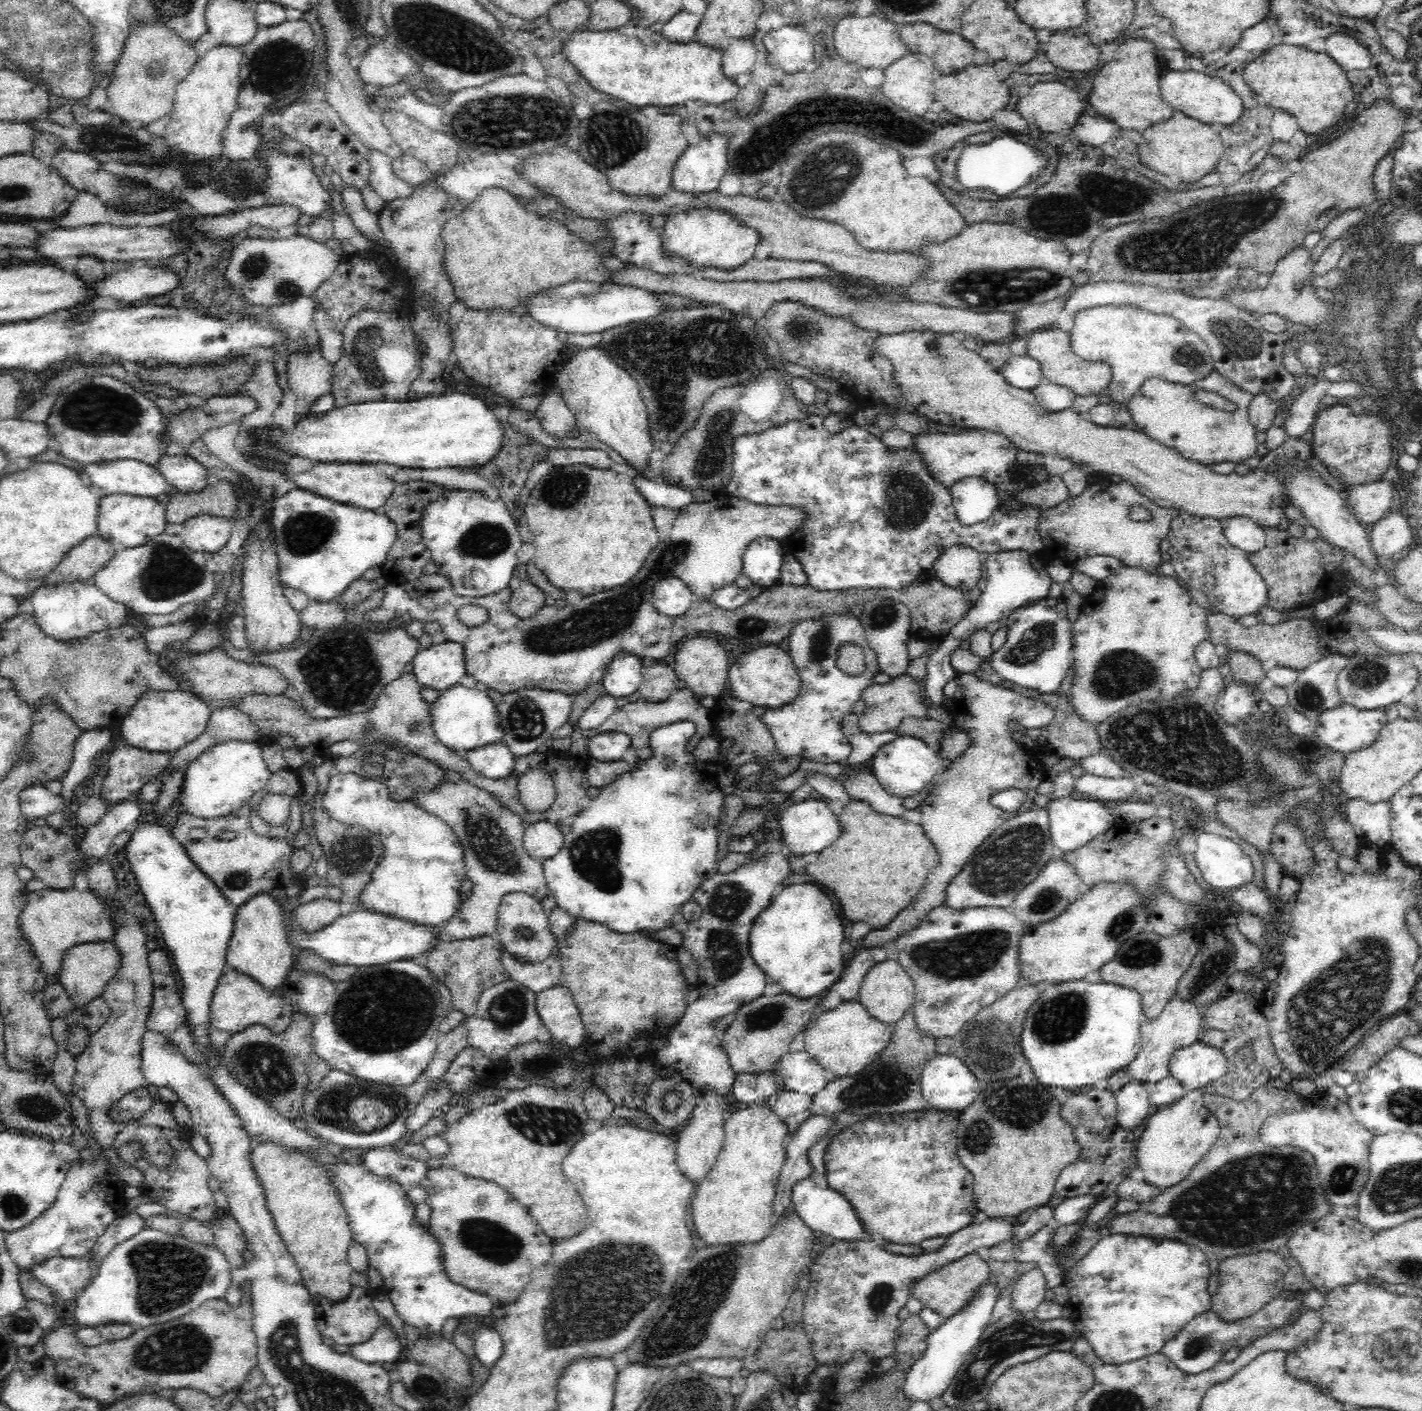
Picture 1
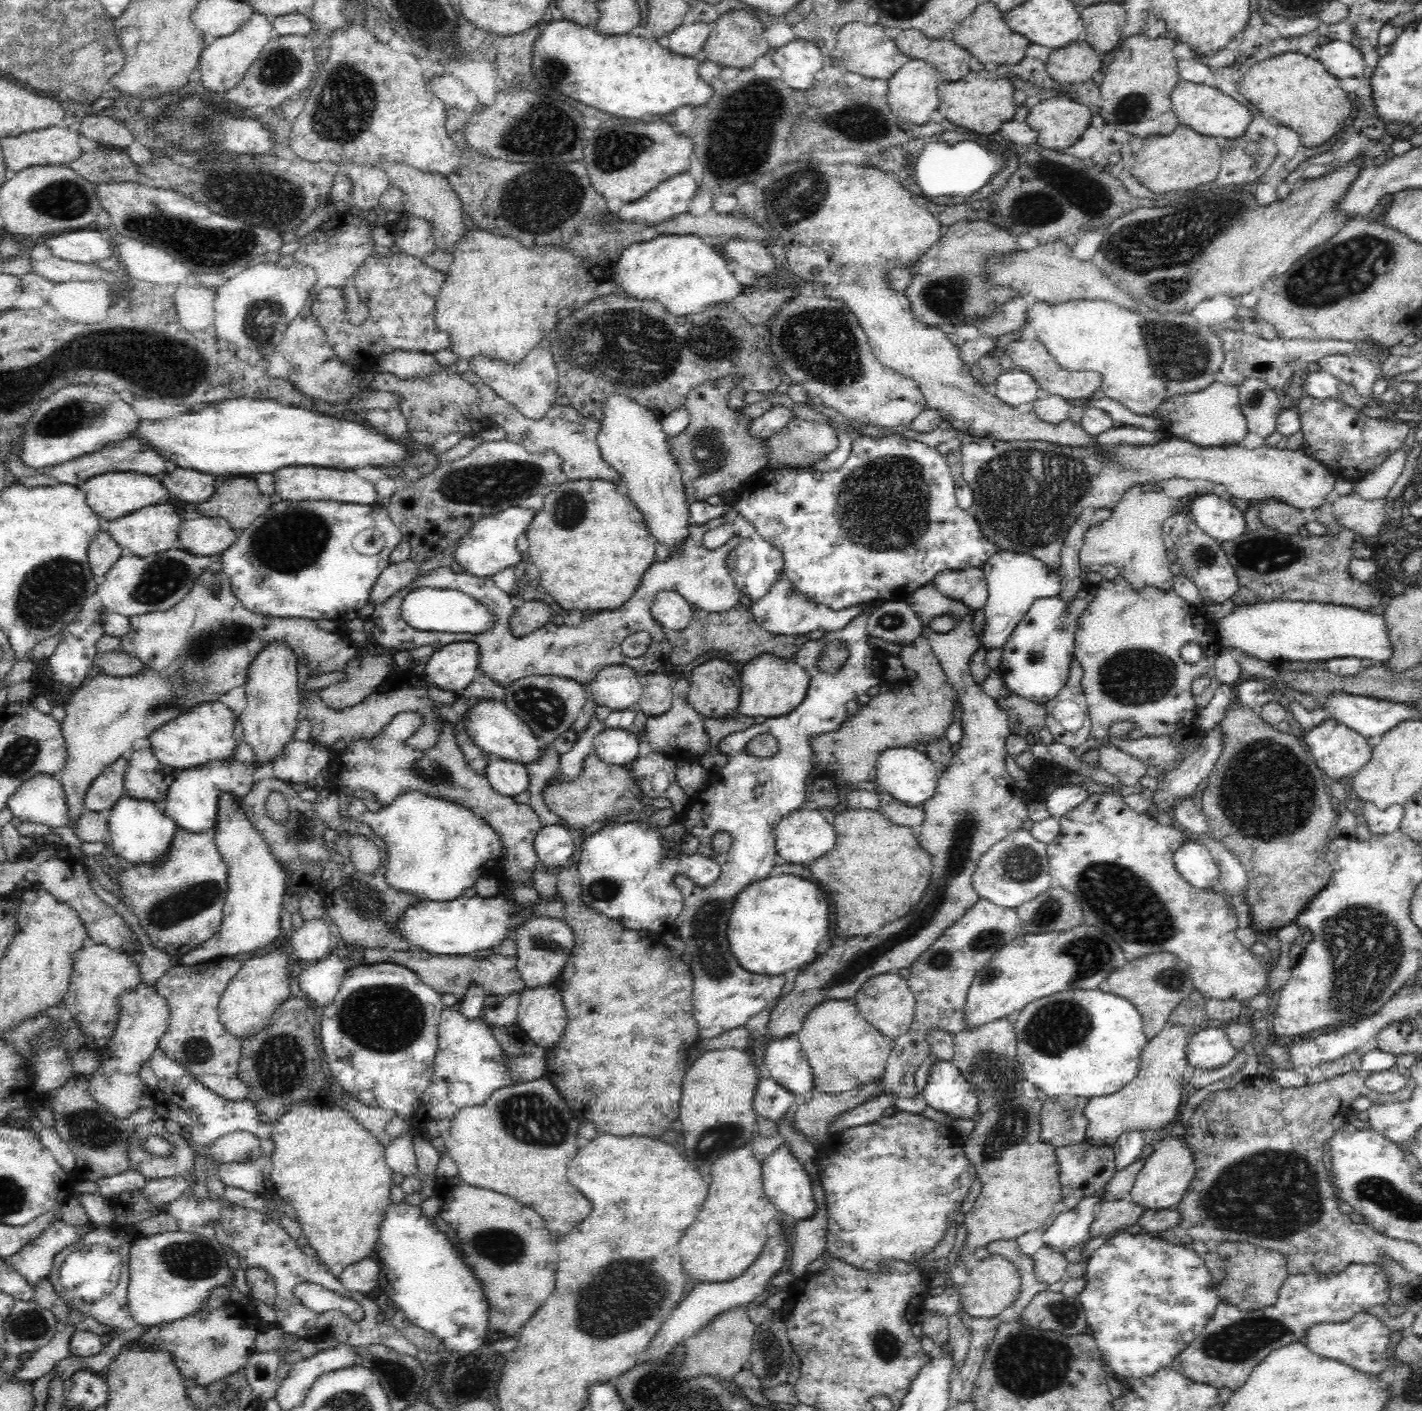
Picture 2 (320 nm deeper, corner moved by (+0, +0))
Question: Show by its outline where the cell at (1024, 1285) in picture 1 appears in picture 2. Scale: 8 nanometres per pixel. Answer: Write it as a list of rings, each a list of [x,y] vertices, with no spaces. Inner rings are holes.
[[[1044,1245],[1032,1256],[1034,1259],[1035,1277],[1038,1282],[1054,1284],[1059,1280],[1066,1279],[1066,1266],[1069,1260],[1063,1252]]]

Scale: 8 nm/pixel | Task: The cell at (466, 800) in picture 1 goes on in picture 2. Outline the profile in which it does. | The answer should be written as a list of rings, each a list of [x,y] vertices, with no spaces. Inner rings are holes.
[[[411,711],[400,712],[374,738],[353,741],[330,762],[332,788],[337,794],[342,792],[346,795],[359,790],[368,791],[374,795],[380,807],[388,806],[398,794],[412,792],[414,789],[428,796],[445,798],[446,801],[465,806],[499,835],[508,850],[505,867],[498,872],[499,878],[510,885],[517,881],[528,881],[539,861],[534,843],[541,830],[540,818],[529,804],[517,804],[513,797],[501,795],[493,789],[487,777],[469,768],[449,722],[442,720],[439,723],[437,744],[433,748],[426,751],[412,749],[407,740],[420,726],[423,726],[422,716]]]

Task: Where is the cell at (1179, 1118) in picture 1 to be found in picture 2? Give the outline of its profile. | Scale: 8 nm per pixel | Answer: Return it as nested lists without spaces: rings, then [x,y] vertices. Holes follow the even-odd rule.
[[[1170,1134],[1162,1138],[1154,1148],[1156,1150],[1152,1156],[1146,1158],[1142,1171],[1138,1174],[1126,1199],[1136,1203],[1137,1206],[1142,1206],[1145,1211],[1160,1212],[1173,1209],[1180,1203],[1194,1177],[1196,1164],[1188,1143],[1182,1146],[1180,1140],[1176,1140]]]

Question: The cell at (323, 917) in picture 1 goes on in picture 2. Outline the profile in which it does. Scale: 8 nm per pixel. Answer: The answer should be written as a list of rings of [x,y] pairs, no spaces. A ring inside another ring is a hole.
[[[324,919],[307,920],[292,935],[291,944],[296,954],[296,962],[303,965],[322,962],[331,955],[335,941],[330,937],[330,930]]]

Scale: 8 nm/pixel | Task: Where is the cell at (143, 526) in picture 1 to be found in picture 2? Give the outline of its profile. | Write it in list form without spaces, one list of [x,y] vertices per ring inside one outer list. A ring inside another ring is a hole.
[[[157,504],[145,506],[133,513],[123,515],[122,518],[106,522],[104,527],[122,549],[122,555],[137,555],[138,558],[146,558],[147,555],[174,549],[179,540],[180,519],[178,513],[174,512],[172,505]]]

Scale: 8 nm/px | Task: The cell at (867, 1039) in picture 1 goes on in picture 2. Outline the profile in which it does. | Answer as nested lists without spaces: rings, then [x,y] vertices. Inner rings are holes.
[[[829,1000],[810,1010],[798,1030],[801,1049],[813,1074],[813,1090],[836,1094],[866,1086],[882,1078],[892,1050],[892,1040],[866,1022],[857,1005]]]

